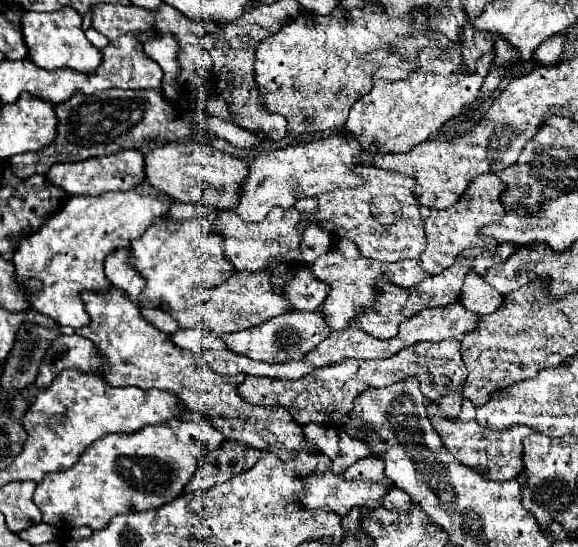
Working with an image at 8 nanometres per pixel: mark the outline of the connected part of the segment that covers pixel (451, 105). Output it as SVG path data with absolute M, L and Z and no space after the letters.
M422 25L422 31L418 31L414 39L402 39L398 47L402 47L402 51L410 51L410 59L418 63L416 73L406 81L396 83L374 79L374 89L354 103L344 125L344 131L350 133L362 149L376 147L380 155L406 153L414 145L430 139L448 119L458 117L466 105L476 101L480 85L484 83L494 59L494 53L486 53L476 63L476 73L464 73L460 43L442 39L442 35L438 35L438 31L430 31L428 25Z

